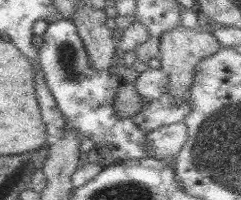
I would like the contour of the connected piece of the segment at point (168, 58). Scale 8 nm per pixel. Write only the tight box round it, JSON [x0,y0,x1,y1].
[159,24,221,100]

